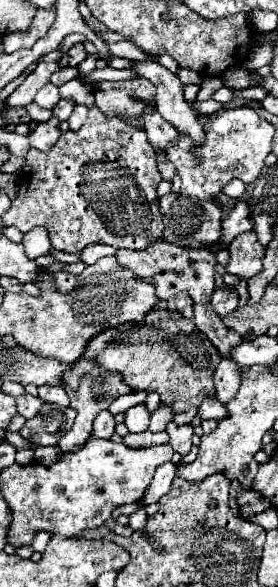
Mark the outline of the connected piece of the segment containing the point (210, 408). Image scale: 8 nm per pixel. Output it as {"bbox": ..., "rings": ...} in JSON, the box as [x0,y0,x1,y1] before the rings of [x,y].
{"bbox":[197,400,227,420],"rings":[[[215,400],[203,402],[197,412],[197,416],[201,416],[203,420],[219,420],[219,418],[223,418],[223,414],[227,414],[227,408]]]}

